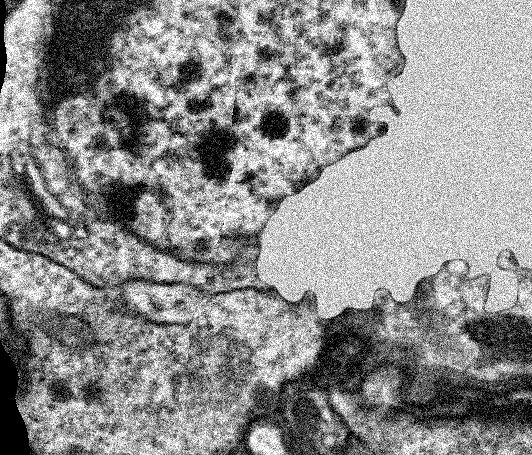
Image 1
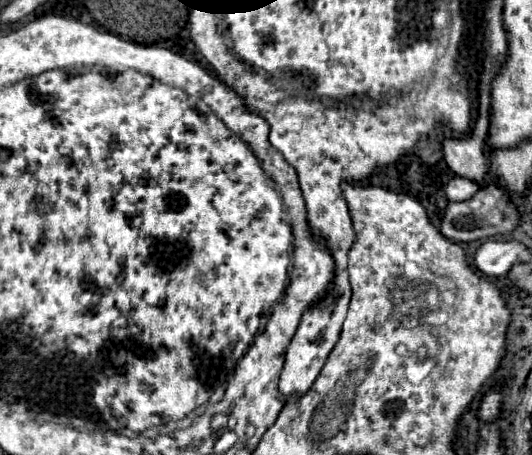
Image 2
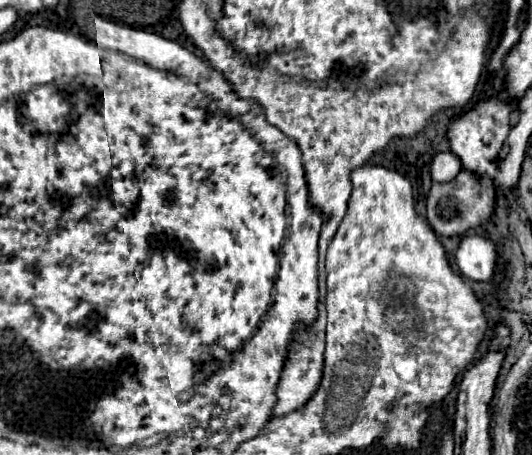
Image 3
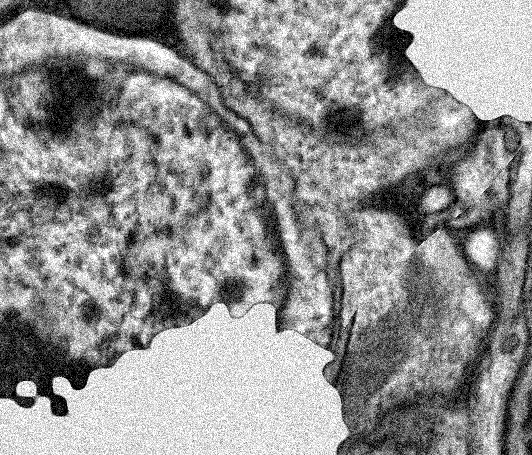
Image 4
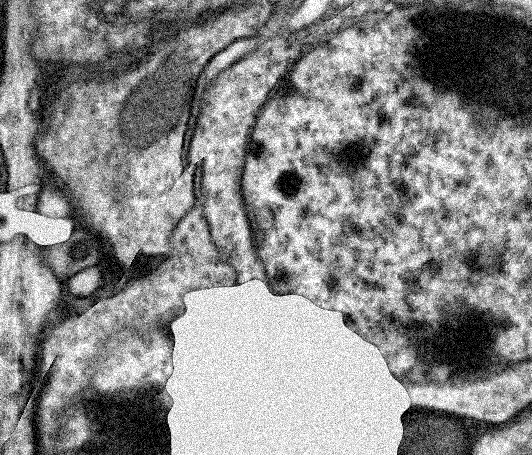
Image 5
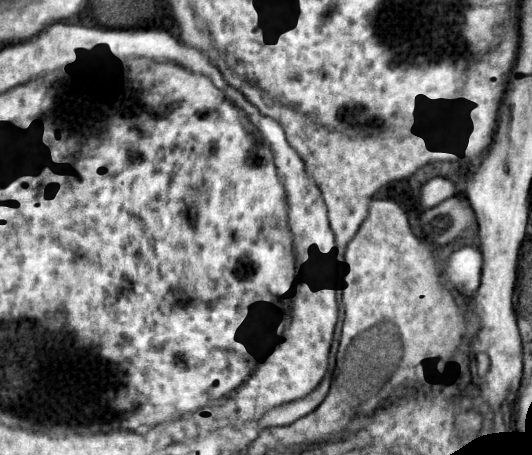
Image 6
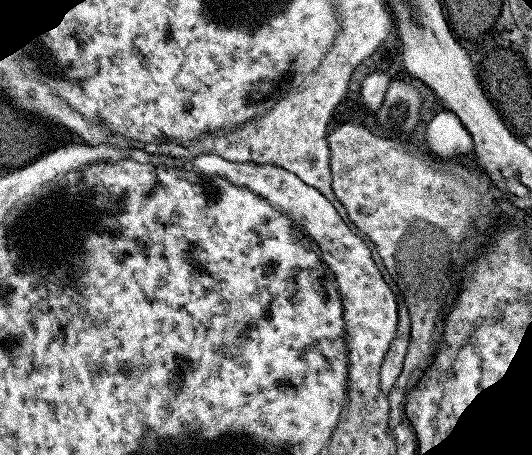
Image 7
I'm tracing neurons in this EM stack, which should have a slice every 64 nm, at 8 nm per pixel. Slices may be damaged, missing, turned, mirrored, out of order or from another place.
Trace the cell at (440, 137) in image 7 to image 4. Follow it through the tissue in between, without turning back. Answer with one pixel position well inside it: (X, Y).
(483, 246)

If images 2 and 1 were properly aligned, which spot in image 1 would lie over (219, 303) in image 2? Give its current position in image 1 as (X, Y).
(174, 209)

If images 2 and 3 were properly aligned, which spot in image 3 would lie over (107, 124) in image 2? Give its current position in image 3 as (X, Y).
(102, 151)

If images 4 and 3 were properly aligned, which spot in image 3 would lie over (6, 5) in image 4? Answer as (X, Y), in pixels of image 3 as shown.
(11, 21)

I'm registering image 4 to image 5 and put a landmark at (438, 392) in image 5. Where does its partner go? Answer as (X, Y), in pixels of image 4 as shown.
(97, 47)

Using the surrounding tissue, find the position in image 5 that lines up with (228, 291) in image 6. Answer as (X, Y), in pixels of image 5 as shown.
(305, 161)

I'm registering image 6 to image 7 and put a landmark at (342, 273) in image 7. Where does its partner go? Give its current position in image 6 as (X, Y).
(301, 321)

